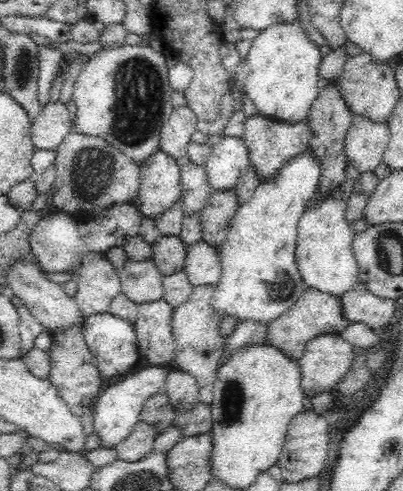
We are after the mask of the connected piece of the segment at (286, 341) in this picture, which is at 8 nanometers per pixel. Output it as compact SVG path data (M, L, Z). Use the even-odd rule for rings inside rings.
M307 286L296 304L269 322L267 342L282 349L288 357L298 360L304 354L306 343L310 339L321 334L338 334L350 323L344 315L342 301L338 295Z

